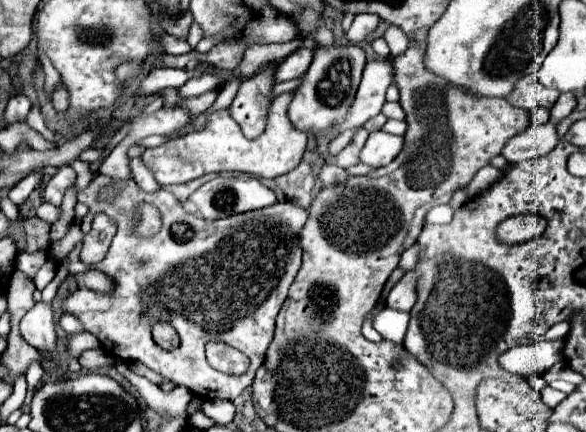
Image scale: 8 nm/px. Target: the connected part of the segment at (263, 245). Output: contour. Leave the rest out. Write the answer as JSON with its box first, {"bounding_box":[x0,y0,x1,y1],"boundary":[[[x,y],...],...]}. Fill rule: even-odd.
{"bounding_box":[62,175,308,401],"boundary":[[[98,175],[96,179],[92,179],[90,185],[78,193],[78,201],[90,207],[88,215],[82,219],[84,233],[90,231],[92,219],[98,211],[104,211],[108,217],[112,217],[118,223],[118,233],[114,235],[106,257],[92,267],[88,267],[80,261],[78,253],[80,253],[82,243],[78,243],[64,259],[68,263],[68,273],[76,275],[76,273],[84,273],[86,269],[100,269],[114,281],[114,289],[108,293],[98,293],[98,291],[90,291],[90,289],[76,289],[66,299],[62,299],[62,311],[76,315],[78,321],[84,325],[84,331],[96,335],[98,341],[106,347],[106,351],[110,351],[112,357],[126,361],[126,363],[144,363],[152,371],[160,373],[162,377],[168,377],[170,381],[186,381],[186,383],[190,383],[188,389],[194,395],[200,395],[206,399],[234,401],[248,385],[252,385],[254,373],[262,365],[266,349],[272,341],[276,315],[278,315],[278,311],[288,295],[288,289],[301,267],[302,250],[298,249],[298,231],[308,221],[308,211],[294,201],[286,201],[286,203],[274,203],[264,209],[232,215],[226,219],[206,221],[202,217],[186,213],[182,209],[180,201],[166,189],[146,193],[132,179],[112,181],[106,175]],[[104,185],[116,185],[120,189],[120,195],[116,197],[114,203],[98,203],[98,199],[96,199],[98,191]],[[140,201],[148,201],[148,203],[156,205],[162,213],[162,219],[164,219],[160,233],[148,241],[132,235],[134,207]],[[154,321],[166,321],[178,331],[178,335],[180,335],[178,349],[164,351],[154,343],[152,333],[150,333],[150,325]],[[208,341],[222,341],[222,343],[232,345],[234,349],[246,353],[250,357],[248,373],[244,377],[228,377],[224,373],[218,373],[212,367],[206,367],[204,345]]]}

